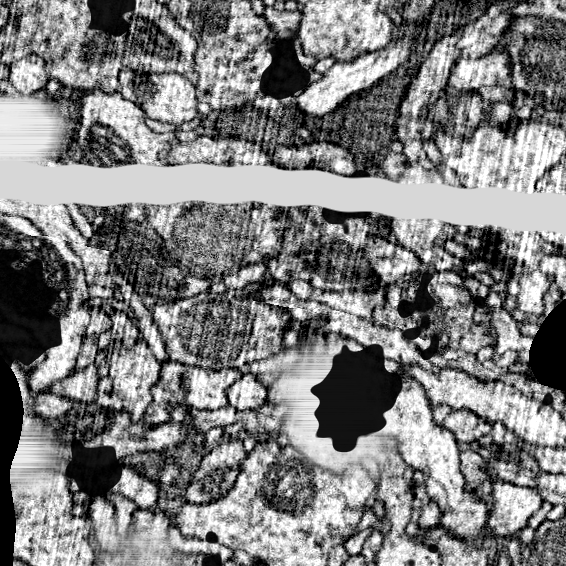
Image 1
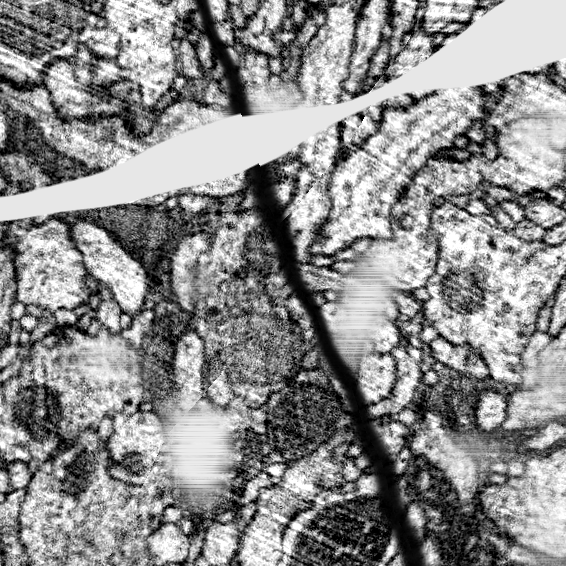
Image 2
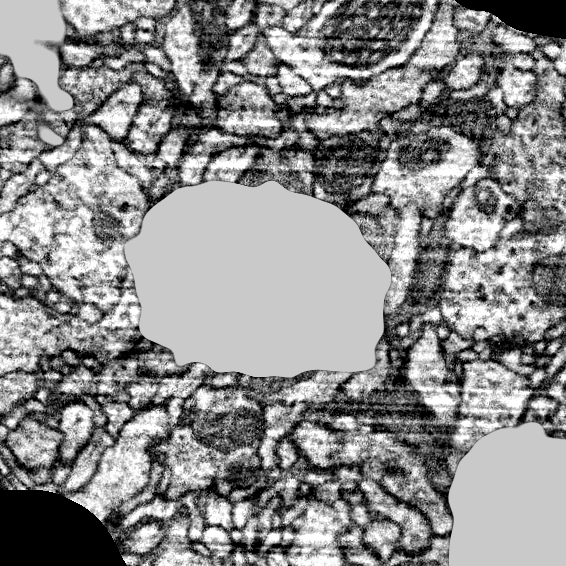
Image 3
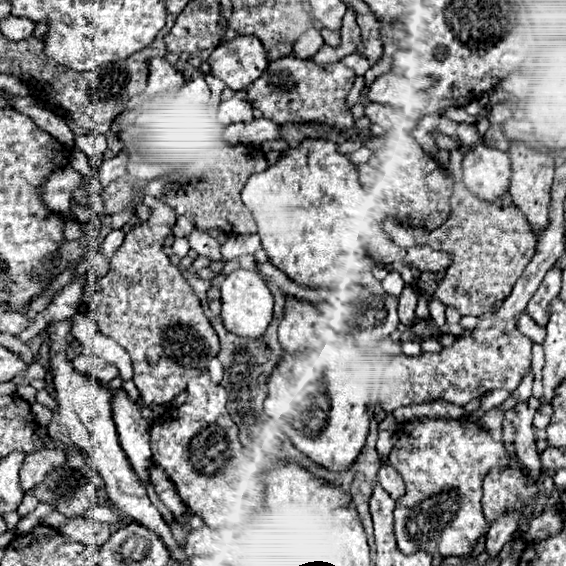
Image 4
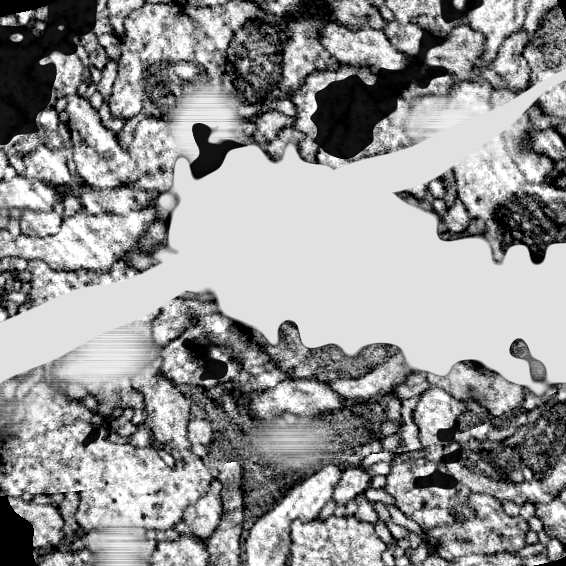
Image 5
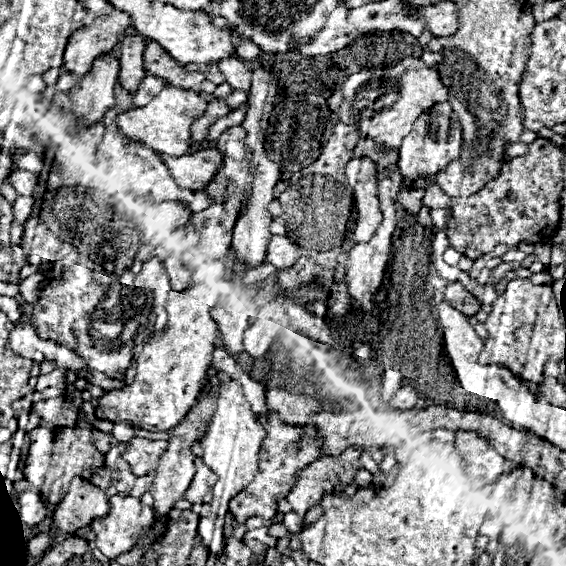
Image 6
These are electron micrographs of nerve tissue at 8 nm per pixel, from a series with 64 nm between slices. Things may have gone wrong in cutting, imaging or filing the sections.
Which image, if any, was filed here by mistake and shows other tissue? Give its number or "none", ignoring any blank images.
4

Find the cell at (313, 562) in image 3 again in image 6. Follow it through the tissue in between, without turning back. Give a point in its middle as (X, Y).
(378, 546)

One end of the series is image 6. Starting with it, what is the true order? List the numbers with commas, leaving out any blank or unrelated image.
6, 5, 1, 2, 3

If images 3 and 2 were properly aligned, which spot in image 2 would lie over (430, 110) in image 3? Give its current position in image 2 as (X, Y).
(247, 488)

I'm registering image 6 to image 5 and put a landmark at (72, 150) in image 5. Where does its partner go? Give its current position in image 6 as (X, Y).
(141, 430)

